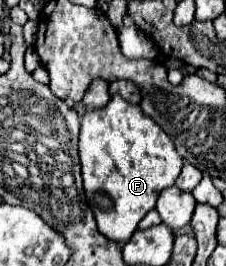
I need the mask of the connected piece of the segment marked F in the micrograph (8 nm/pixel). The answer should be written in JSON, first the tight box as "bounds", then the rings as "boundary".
{"bounds":[79,95,183,243],"boundary":[[[121,95],[111,97],[105,107],[89,109],[85,113],[79,135],[79,161],[85,197],[95,215],[97,227],[107,239],[117,243],[127,243],[131,239],[139,221],[155,207],[159,193],[175,183],[183,167],[183,159],[175,151],[169,135],[151,117],[147,117],[139,105],[125,101]]]}

